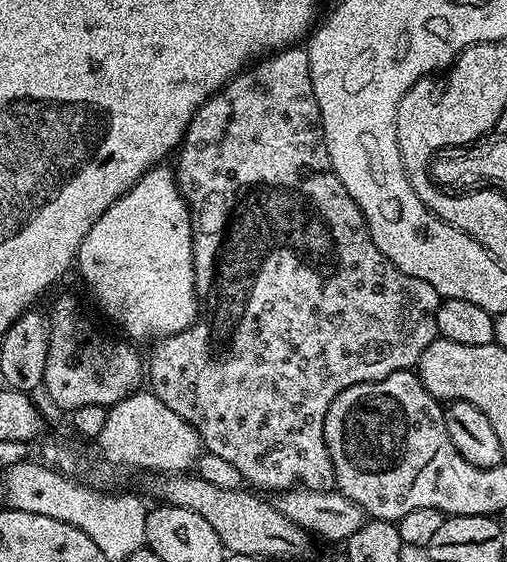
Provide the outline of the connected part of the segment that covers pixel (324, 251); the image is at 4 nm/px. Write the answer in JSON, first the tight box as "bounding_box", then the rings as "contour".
{"bounding_box":[147,45,442,493],"contour":[[[294,45],[264,56],[246,66],[217,94],[205,100],[189,123],[189,130],[185,133],[183,146],[176,159],[177,188],[185,196],[193,216],[193,268],[197,298],[201,302],[200,314],[186,331],[162,339],[154,346],[157,348],[153,356],[147,359],[148,390],[159,397],[167,409],[179,413],[187,425],[195,428],[206,452],[223,457],[228,464],[235,465],[246,484],[254,488],[262,487],[270,493],[293,488],[332,491],[335,487],[333,466],[327,453],[327,441],[323,437],[323,425],[327,409],[331,409],[331,401],[335,401],[343,389],[351,389],[351,385],[374,383],[396,371],[416,368],[419,357],[423,357],[423,349],[439,338],[437,310],[442,296],[431,289],[427,281],[419,281],[419,277],[403,273],[394,263],[387,261],[383,253],[379,253],[359,205],[355,205],[351,193],[343,189],[341,179],[333,172],[323,137],[319,101],[315,101],[315,89],[311,85],[309,53],[304,46]]]}

